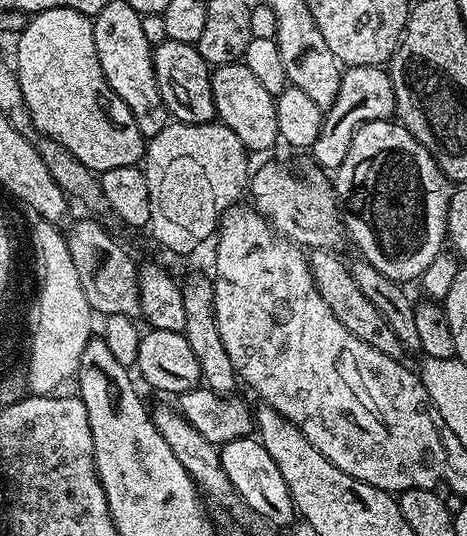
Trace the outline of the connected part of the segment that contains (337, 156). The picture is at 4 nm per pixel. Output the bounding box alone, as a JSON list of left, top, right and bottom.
[311,64,396,170]

